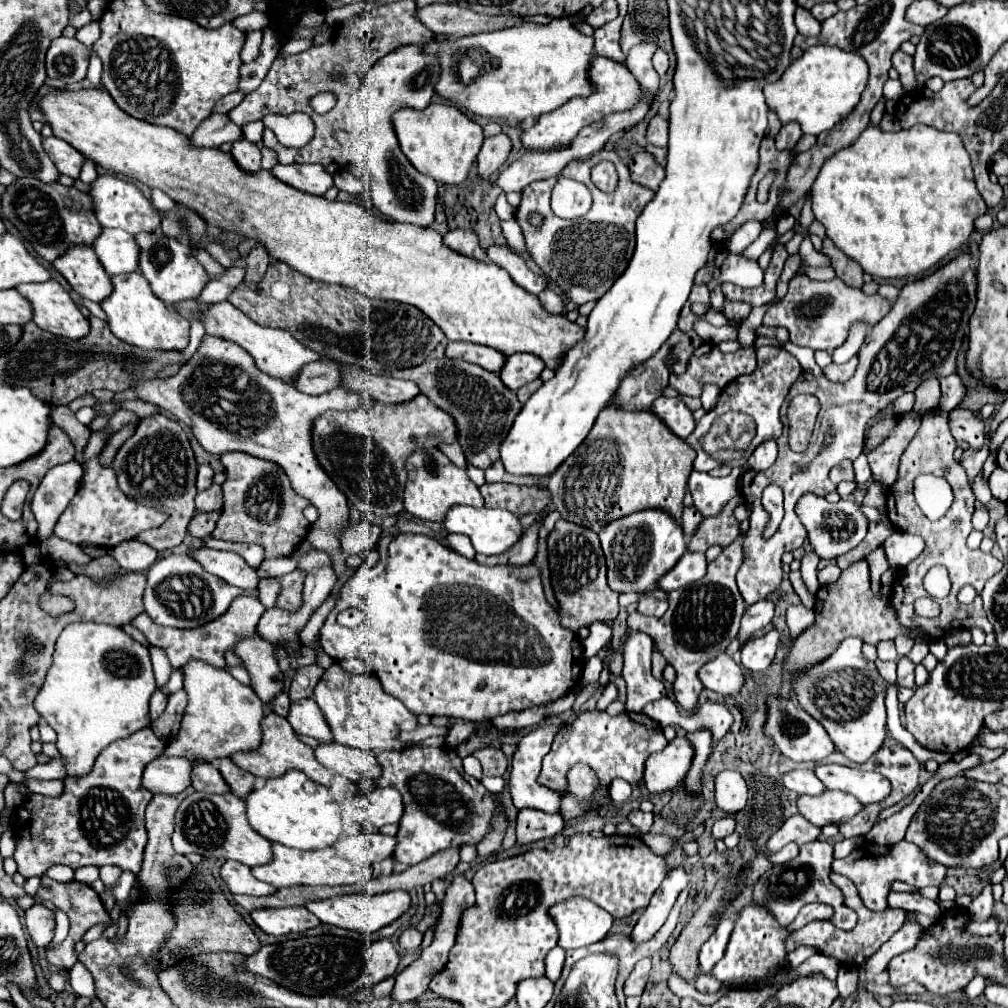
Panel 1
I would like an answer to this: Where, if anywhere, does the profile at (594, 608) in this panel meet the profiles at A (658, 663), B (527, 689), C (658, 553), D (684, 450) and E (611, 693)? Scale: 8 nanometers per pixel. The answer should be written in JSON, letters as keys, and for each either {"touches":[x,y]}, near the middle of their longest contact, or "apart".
{"A":"apart","B":{"touches":[564,625]},"C":{"touches":[605,565]},"D":{"touches":[579,525]},"E":"apart"}

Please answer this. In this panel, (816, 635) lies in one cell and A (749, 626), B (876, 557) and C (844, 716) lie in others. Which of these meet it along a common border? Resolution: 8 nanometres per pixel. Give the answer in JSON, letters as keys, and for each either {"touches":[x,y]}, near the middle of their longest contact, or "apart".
{"A":"apart","B":{"touches":[870,581]},"C":{"touches":[821,661]}}

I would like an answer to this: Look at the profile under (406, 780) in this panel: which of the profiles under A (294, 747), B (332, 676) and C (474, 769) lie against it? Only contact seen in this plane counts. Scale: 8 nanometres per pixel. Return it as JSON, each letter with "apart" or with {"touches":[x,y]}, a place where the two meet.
{"A":"apart","B":{"touches":[392,750]},"C":{"touches":[463,770]}}

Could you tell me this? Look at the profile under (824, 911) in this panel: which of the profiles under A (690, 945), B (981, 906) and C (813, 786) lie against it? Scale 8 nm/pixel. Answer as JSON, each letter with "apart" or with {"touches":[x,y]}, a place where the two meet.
{"A":"apart","B":"apart","C":"apart"}

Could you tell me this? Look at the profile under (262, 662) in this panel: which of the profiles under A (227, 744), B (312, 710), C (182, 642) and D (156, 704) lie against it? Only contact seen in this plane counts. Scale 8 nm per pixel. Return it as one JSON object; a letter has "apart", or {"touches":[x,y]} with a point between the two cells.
{"A":{"touches":[258,695]},"B":"apart","C":{"touches":[243,638]},"D":"apart"}

